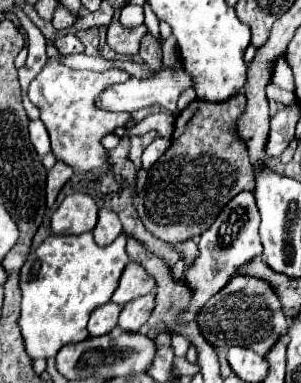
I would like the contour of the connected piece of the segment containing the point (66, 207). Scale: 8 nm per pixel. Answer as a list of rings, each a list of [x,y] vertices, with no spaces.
[[[73,193],[63,199],[51,217],[51,231],[57,235],[81,235],[97,225],[97,205],[85,193]]]

